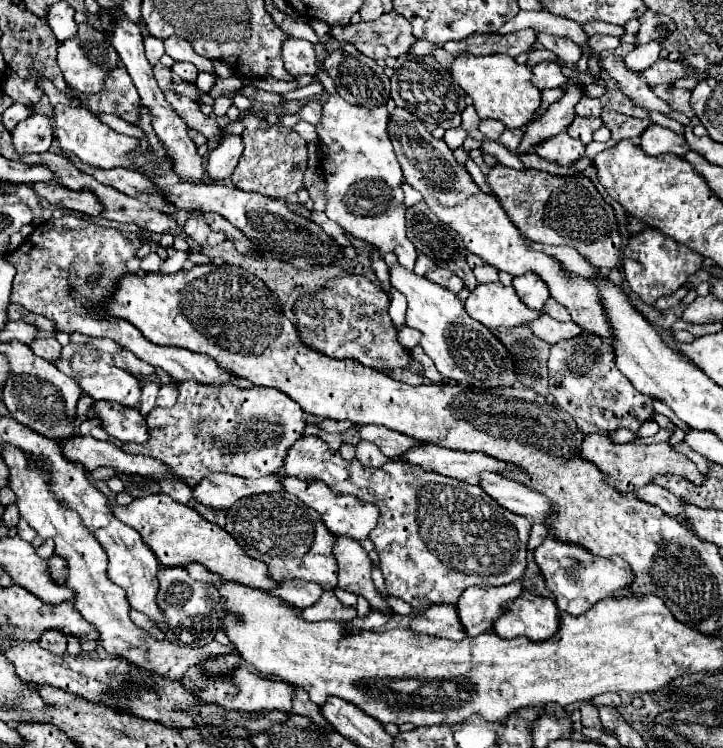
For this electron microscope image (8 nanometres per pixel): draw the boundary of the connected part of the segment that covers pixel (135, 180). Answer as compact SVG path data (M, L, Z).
M65 154L79 170L91 174L93 178L97 178L101 184L113 186L119 192L137 198L139 202L167 214L171 220L175 220L179 226L183 226L189 220L189 210L177 210L177 206L169 206L169 202L165 202L165 198L157 198L157 190L153 190L153 180L141 176L135 170L127 170L127 168L111 168L111 170L103 170L103 168L93 168L87 166L83 162L79 162L77 158Z

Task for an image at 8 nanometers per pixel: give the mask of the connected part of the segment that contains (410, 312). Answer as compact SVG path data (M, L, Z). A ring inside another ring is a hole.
M395 264L389 272L391 286L403 292L409 302L405 324L423 332L421 346L445 378L475 388L515 386L519 382L519 376L515 372L515 360L507 354L507 348L489 328L481 326L465 312L463 302L455 292L443 286L435 286L425 276L417 276L415 272L409 272L399 264Z

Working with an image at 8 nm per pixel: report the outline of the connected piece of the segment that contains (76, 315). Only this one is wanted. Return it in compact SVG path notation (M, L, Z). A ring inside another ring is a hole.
M75 216L51 218L45 224L35 226L33 234L23 240L21 248L9 254L9 262L17 268L13 280L11 302L25 306L29 312L41 314L57 324L59 332L81 332L93 338L111 338L119 342L123 348L131 350L137 358L149 362L151 366L163 368L175 382L201 382L207 386L225 386L233 382L233 386L245 386L241 378L233 378L227 370L221 370L217 362L205 354L197 354L185 348L175 346L157 346L149 342L133 324L119 318L93 318L87 308L101 306L101 302L113 292L117 278L121 274L137 274L141 260L137 258L137 250L141 248L141 240L135 234L123 234L113 228L95 226L87 220ZM91 276L97 276L95 282L89 282ZM69 282L73 284L77 298L71 296Z

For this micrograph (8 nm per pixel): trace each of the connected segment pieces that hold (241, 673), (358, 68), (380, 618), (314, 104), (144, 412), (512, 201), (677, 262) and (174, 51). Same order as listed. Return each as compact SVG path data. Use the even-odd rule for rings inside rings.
M193 666L183 674L181 682L185 684L187 690L191 690L203 702L215 702L215 704L221 704L229 710L255 710L255 712L259 712L259 710L285 710L285 712L289 712L293 708L295 692L287 682L261 678L253 672L249 672L245 666L235 670L229 678L227 676L225 678L209 678L201 670L197 670L197 666Z
M343 44L345 48L339 48L339 50L333 50L323 66L325 70L329 72L329 76L335 80L337 84L337 92L339 96L349 102L349 104L359 104L359 106L365 106L365 108L373 108L373 106L385 106L387 100L389 100L389 94L391 94L391 82L389 78L385 76L383 68L379 68L375 64L375 60L371 58L365 58L365 54L361 54L353 44Z
M373 610L367 618L349 620L347 628L351 628L351 630L379 630L379 628L383 628L387 624L387 620L389 620L389 616Z
M311 100L299 110L299 116L317 126L317 122L321 122L321 110L323 110L323 104L319 100Z
M142 379L140 384L142 389L140 412L141 415L146 418L149 412L155 408L160 385L145 379Z
M497 164L487 172L487 184L505 206L511 222L533 242L547 246L571 246L593 268L603 272L619 270L621 232L613 208L603 200L593 182L583 176L555 176L541 170L513 170Z
M645 230L641 234L635 234L629 238L625 250L623 250L623 274L631 286L631 290L645 302L655 304L659 296L667 296L681 288L685 280L695 274L701 266L701 256L687 246L677 244L673 238L665 236L659 230Z
M167 38L165 40L165 52L173 58L173 60L187 60L191 64L197 66L197 60L199 56L193 52L191 44L187 40L181 40L181 38Z

